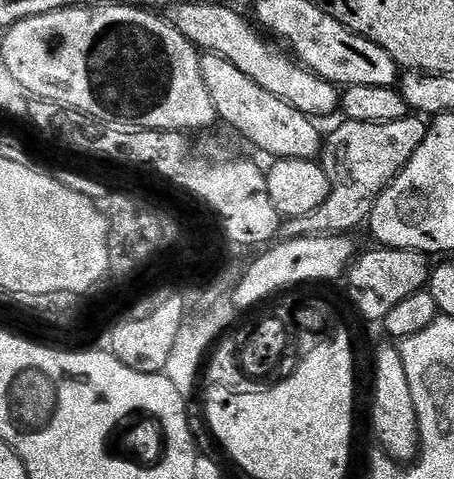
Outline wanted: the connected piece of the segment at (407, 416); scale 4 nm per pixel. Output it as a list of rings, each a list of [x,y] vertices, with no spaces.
[[[395,344],[380,345],[376,349],[376,374],[372,377],[372,433],[383,452],[397,463],[415,462],[420,451],[420,428],[414,407],[414,395],[410,395],[410,379],[406,379],[406,367]]]

